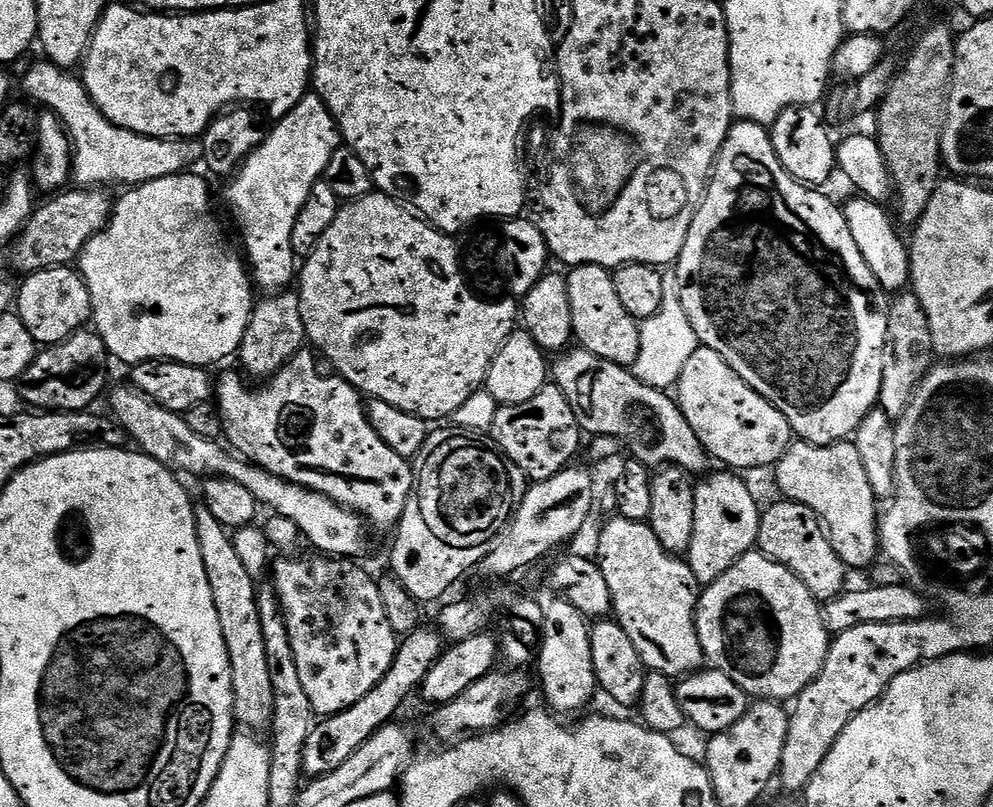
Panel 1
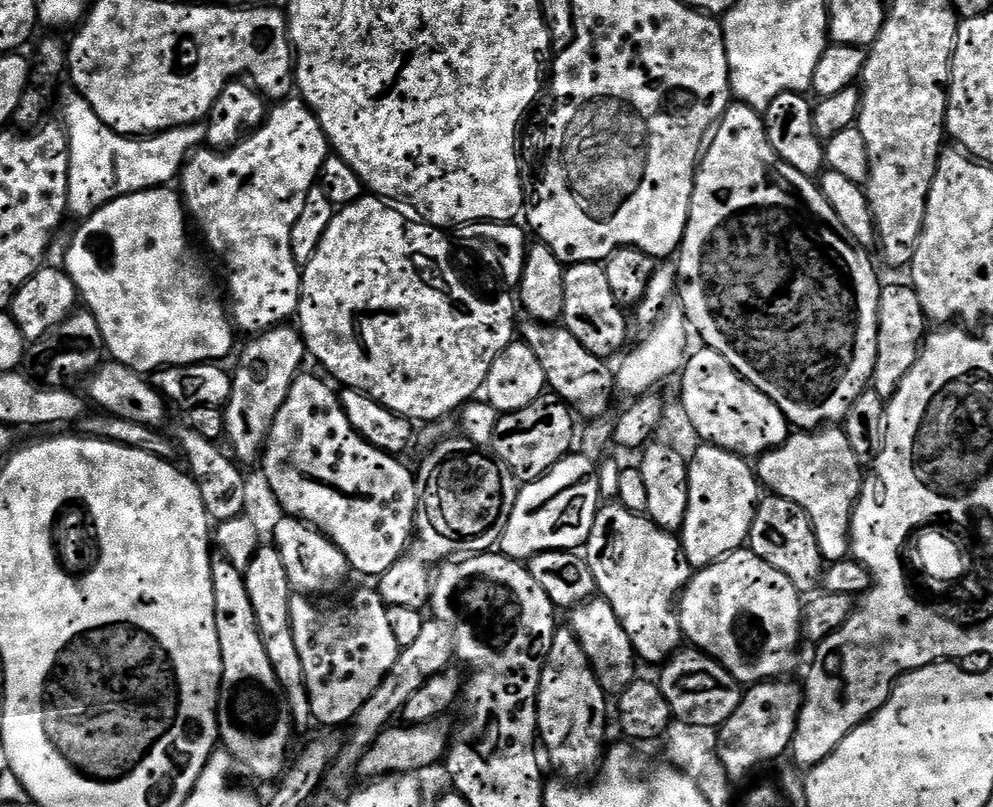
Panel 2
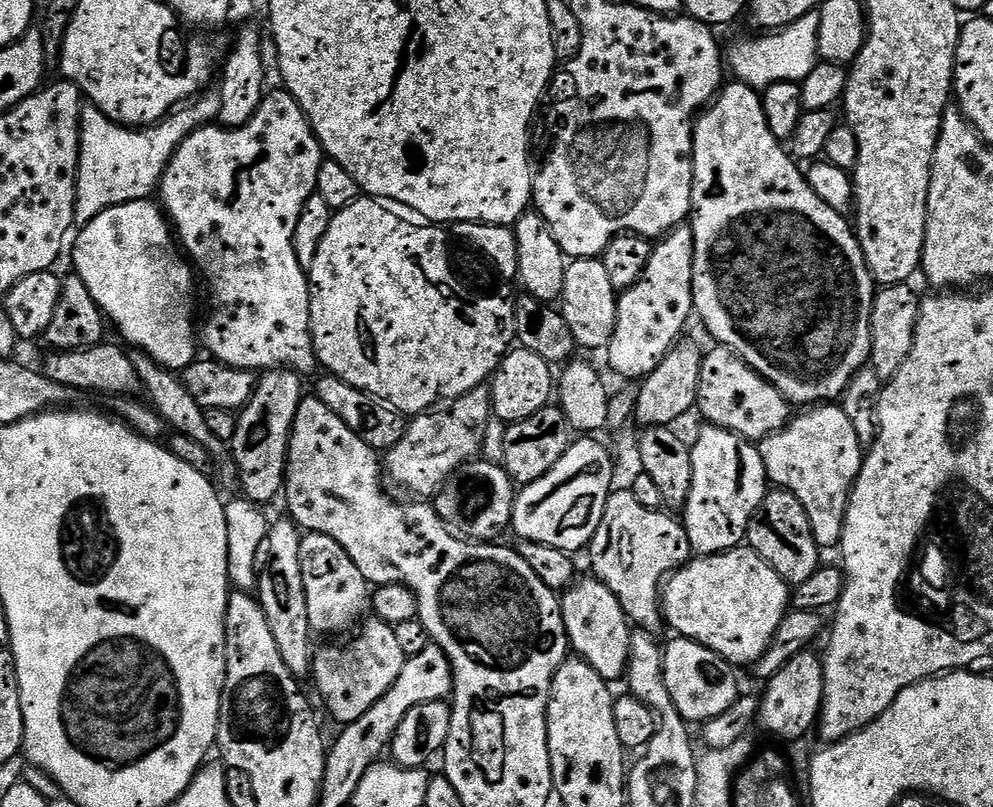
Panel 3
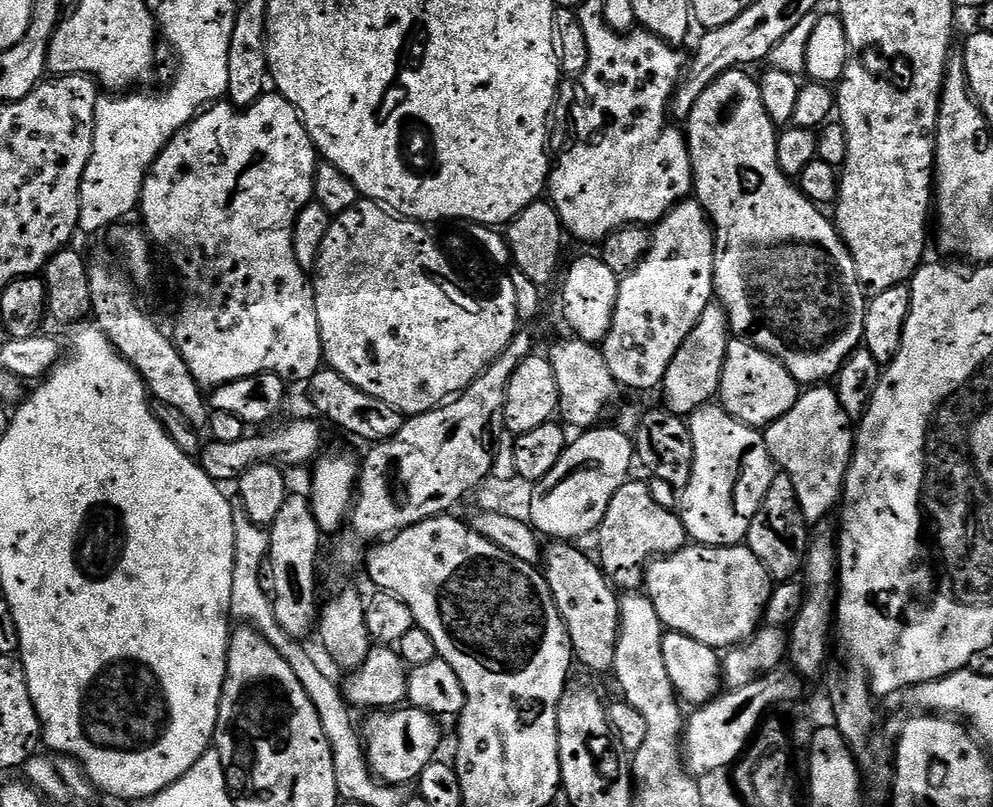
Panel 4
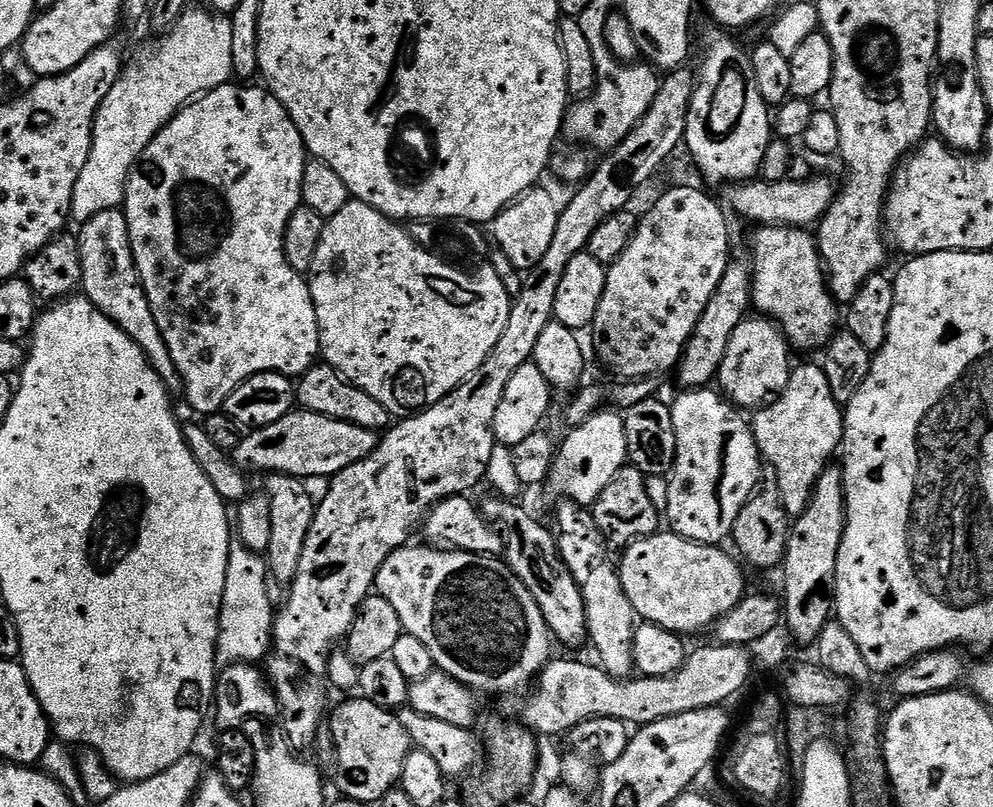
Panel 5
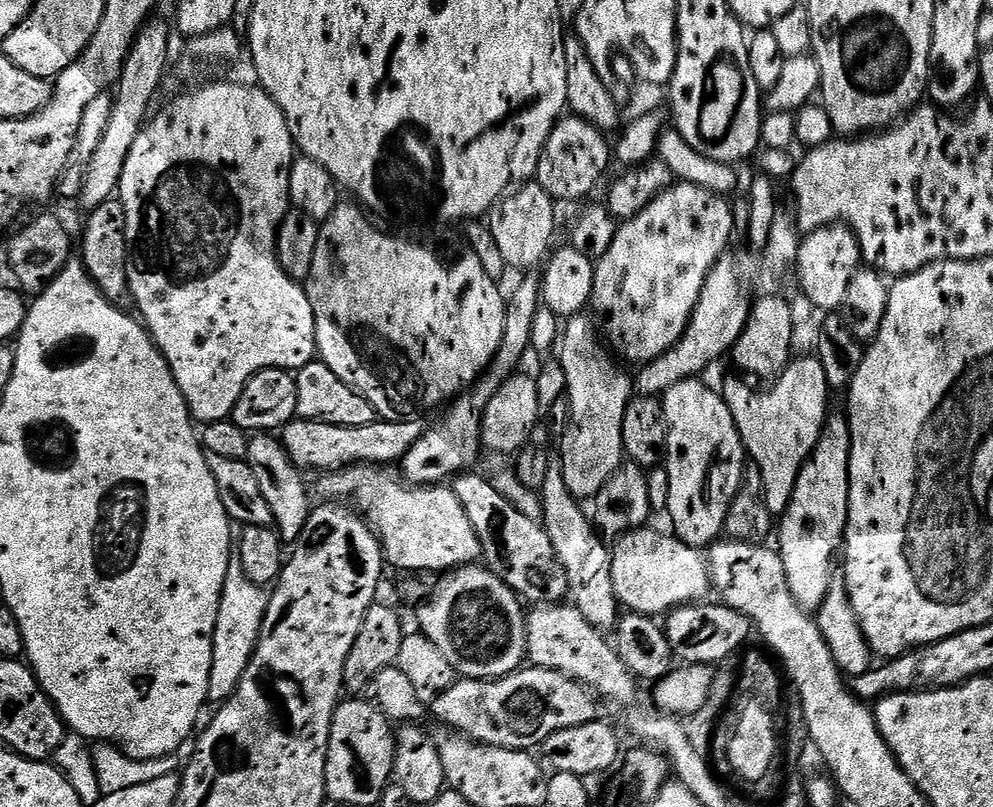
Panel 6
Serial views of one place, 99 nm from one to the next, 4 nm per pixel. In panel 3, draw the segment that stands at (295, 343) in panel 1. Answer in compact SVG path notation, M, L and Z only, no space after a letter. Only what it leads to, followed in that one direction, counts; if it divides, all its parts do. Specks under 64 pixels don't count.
M273 368L257 379L256 389L248 403L239 409L230 451L240 472L239 491L253 504L268 506L284 487L284 471L288 468L288 439L298 414L298 406L306 395L300 385L301 373L290 368Z

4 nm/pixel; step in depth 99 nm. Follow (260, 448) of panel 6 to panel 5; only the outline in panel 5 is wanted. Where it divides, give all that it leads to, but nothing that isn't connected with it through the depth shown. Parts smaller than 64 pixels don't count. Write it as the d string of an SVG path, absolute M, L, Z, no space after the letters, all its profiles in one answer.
M281 472L271 473L267 477L263 491L270 502L270 546L266 553L267 571L271 579L283 586L291 585L298 574L298 562L302 562L302 546L306 546L306 534L314 522L317 501L312 500L308 488L299 476L287 476Z

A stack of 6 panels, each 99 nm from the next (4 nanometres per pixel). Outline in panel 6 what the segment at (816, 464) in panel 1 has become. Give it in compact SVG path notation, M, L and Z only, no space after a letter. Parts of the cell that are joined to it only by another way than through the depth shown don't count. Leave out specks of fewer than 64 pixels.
M815 355L793 359L773 384L769 392L755 392L744 380L728 380L722 395L740 431L745 453L756 459L753 461L760 470L766 506L779 514L790 506L794 482L798 482L798 474L812 456L829 419L830 389L826 371Z

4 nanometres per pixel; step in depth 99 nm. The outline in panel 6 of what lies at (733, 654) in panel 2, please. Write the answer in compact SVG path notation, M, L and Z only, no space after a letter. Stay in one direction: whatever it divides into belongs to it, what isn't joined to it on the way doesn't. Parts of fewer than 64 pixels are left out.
M652 526L638 528L624 533L611 549L614 594L629 613L660 618L683 604L703 601L712 588L705 553L665 532L655 532Z

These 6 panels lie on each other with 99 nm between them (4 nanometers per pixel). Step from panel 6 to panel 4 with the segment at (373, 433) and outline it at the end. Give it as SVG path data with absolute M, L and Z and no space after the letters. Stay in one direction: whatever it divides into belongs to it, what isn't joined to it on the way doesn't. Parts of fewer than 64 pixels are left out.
M292 420L289 424L282 425L281 428L271 428L264 430L269 430L269 432L264 432L261 436L245 434L238 442L218 442L209 439L198 453L200 468L214 481L236 482L239 481L243 472L250 470L255 464L285 466L284 464L309 463L308 465L311 465L321 455L320 443L323 442L324 436L314 421Z

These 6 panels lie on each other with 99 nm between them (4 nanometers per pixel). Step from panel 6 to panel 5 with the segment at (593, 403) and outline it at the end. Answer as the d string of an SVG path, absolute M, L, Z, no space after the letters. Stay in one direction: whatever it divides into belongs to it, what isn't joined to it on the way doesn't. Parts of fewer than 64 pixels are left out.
M616 410L593 412L585 424L571 429L565 435L556 453L556 460L552 463L552 473L548 475L546 488L556 498L591 506L606 490L606 486L610 486L618 470L625 467L627 460L628 447L623 415Z

